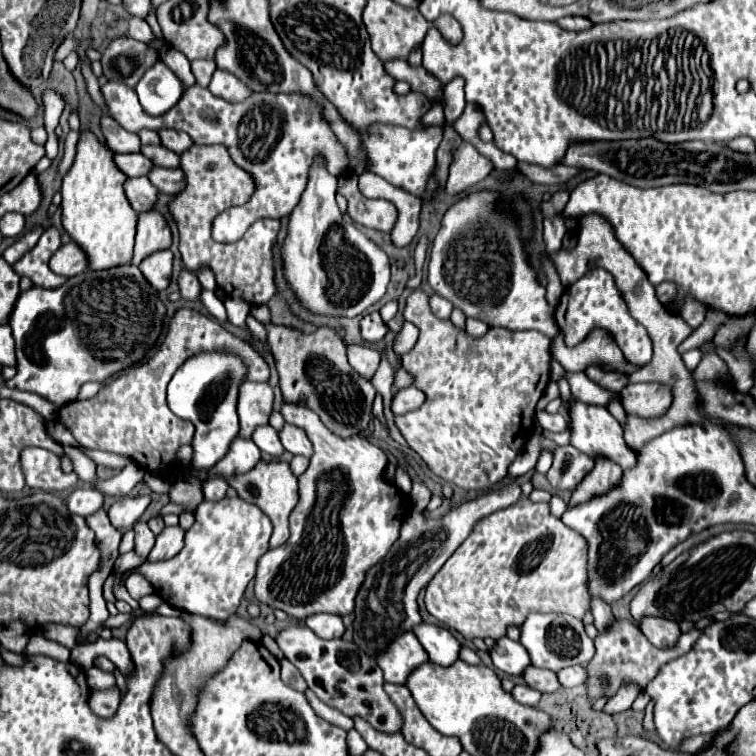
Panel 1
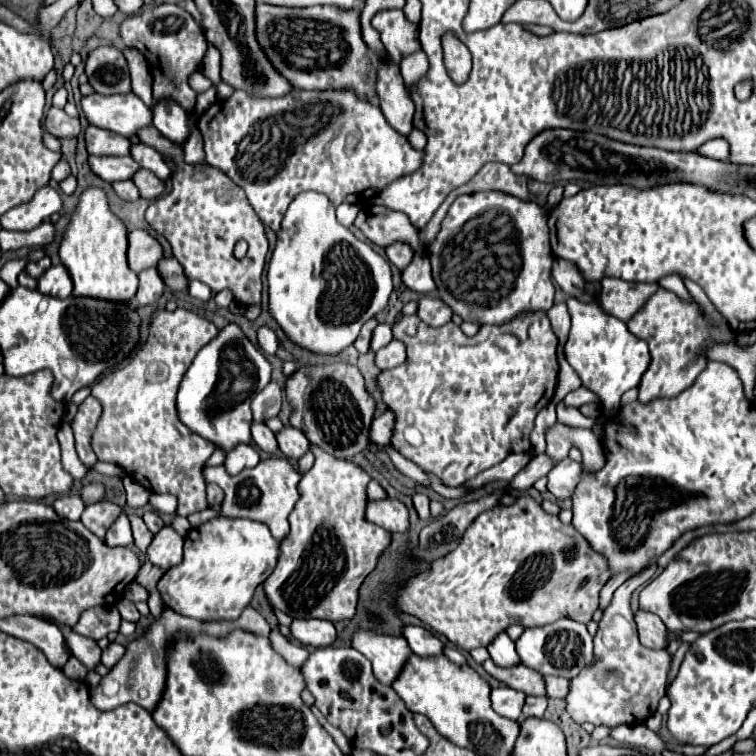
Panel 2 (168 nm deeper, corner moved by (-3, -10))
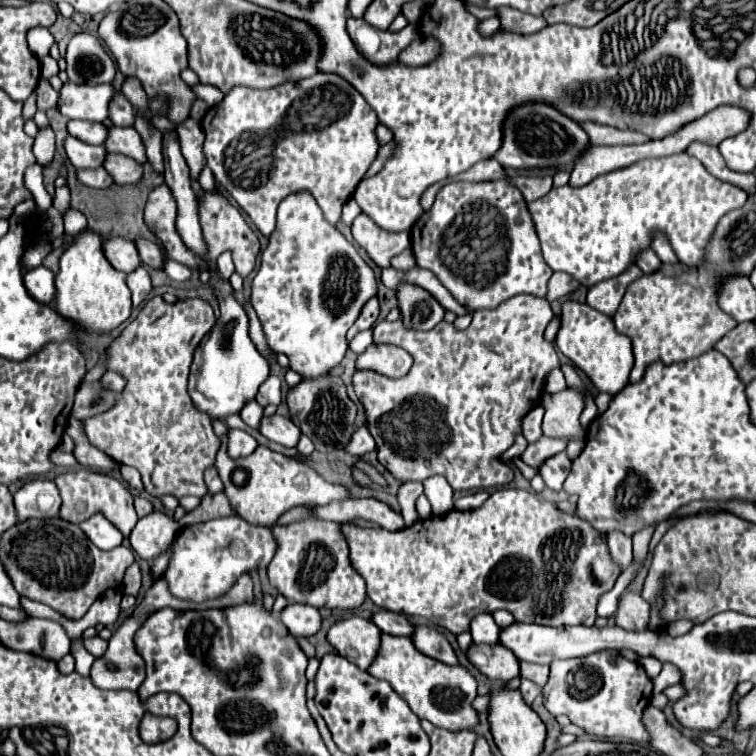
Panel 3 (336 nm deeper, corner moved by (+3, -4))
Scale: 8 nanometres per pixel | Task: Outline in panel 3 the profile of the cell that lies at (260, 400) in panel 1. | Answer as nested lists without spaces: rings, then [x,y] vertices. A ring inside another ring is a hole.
[[[270,375],[258,389],[258,395],[256,395],[256,401],[266,407],[270,403],[278,405],[280,403],[280,397],[282,397],[282,391],[280,391],[280,379],[276,375]]]

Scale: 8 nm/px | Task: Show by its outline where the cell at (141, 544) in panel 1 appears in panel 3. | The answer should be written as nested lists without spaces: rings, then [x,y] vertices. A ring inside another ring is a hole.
[[[76,467],[72,471],[66,471],[66,473],[60,473],[54,477],[54,483],[60,491],[60,497],[62,497],[62,507],[60,507],[60,513],[58,517],[64,519],[64,521],[70,521],[70,523],[82,523],[84,519],[92,517],[94,513],[102,513],[106,519],[110,519],[110,523],[114,523],[126,537],[130,535],[130,531],[134,529],[136,521],[138,521],[138,515],[134,511],[134,503],[132,503],[132,493],[128,491],[128,487],[124,483],[120,483],[118,479],[114,477],[108,477],[108,475],[100,475],[100,473],[94,473],[90,469],[84,469],[84,467]]]

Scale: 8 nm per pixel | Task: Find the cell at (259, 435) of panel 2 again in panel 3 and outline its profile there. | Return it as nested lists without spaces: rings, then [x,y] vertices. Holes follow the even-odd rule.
[[[248,401],[248,403],[242,407],[240,417],[242,417],[242,421],[244,421],[248,427],[258,429],[260,419],[262,419],[262,411],[264,411],[264,409],[262,409],[256,401]]]

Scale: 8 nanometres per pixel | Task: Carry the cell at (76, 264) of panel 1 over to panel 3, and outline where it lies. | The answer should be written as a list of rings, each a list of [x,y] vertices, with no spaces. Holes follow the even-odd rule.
[[[42,265],[36,269],[30,269],[28,273],[24,273],[24,287],[30,293],[30,297],[34,297],[38,303],[48,305],[56,295],[54,273]]]

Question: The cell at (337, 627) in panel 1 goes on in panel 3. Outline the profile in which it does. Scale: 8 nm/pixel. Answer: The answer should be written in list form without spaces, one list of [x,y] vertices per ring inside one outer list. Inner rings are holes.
[[[290,603],[282,609],[282,623],[294,637],[310,637],[320,631],[320,613],[312,605]]]

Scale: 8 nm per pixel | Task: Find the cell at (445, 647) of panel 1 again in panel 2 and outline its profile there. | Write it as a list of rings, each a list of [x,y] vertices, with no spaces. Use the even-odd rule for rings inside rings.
[[[406,625],[404,627],[404,637],[406,637],[412,653],[416,653],[420,657],[444,655],[444,643],[424,627]]]

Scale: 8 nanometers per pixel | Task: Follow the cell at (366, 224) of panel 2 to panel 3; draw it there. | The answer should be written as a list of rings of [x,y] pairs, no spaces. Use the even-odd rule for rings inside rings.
[[[364,213],[352,223],[354,241],[368,253],[368,257],[382,269],[390,267],[390,259],[410,247],[410,233],[388,233],[374,225]]]

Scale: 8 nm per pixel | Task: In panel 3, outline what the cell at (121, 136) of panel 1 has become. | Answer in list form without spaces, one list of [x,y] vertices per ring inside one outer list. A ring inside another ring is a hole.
[[[68,121],[68,133],[90,145],[104,145],[108,137],[108,127],[90,121]]]

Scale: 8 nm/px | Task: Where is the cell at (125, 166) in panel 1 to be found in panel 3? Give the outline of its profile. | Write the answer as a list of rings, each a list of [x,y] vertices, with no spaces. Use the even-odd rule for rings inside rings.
[[[70,135],[64,141],[64,151],[66,151],[70,163],[76,169],[96,169],[96,167],[102,167],[102,161],[104,161],[104,155],[106,155],[104,147],[94,147],[94,145],[82,143],[82,141],[78,141],[78,139],[70,137]]]

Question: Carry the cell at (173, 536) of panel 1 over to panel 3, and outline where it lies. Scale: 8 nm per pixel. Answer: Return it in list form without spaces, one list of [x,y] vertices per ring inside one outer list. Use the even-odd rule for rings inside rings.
[[[154,511],[138,519],[128,541],[138,557],[152,561],[156,555],[168,551],[168,545],[178,531],[180,531],[180,525],[172,517],[168,517],[166,513]]]

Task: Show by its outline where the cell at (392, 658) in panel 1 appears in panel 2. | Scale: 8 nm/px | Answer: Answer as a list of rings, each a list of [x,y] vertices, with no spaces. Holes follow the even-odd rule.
[[[374,631],[354,633],[352,647],[372,661],[374,675],[384,685],[392,685],[398,679],[400,669],[404,669],[404,661],[412,657],[404,637],[378,635]]]

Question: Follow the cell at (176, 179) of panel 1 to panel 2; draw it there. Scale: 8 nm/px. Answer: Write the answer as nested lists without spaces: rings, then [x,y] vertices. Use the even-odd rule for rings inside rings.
[[[140,169],[140,171],[132,177],[132,181],[136,183],[136,187],[140,189],[140,195],[142,195],[144,199],[156,199],[156,197],[160,197],[160,195],[166,191],[166,181],[158,179],[156,175],[148,173],[146,169]]]

